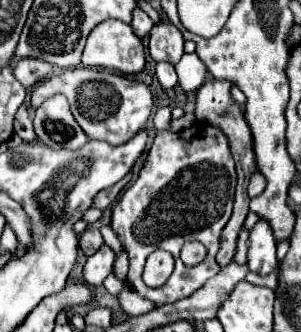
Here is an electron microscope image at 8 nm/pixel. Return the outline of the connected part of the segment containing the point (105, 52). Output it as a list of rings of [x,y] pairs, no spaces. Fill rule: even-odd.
[[[116,19],[100,23],[88,35],[82,65],[104,67],[124,75],[136,75],[146,65],[146,51],[142,39],[134,35],[128,23]]]

